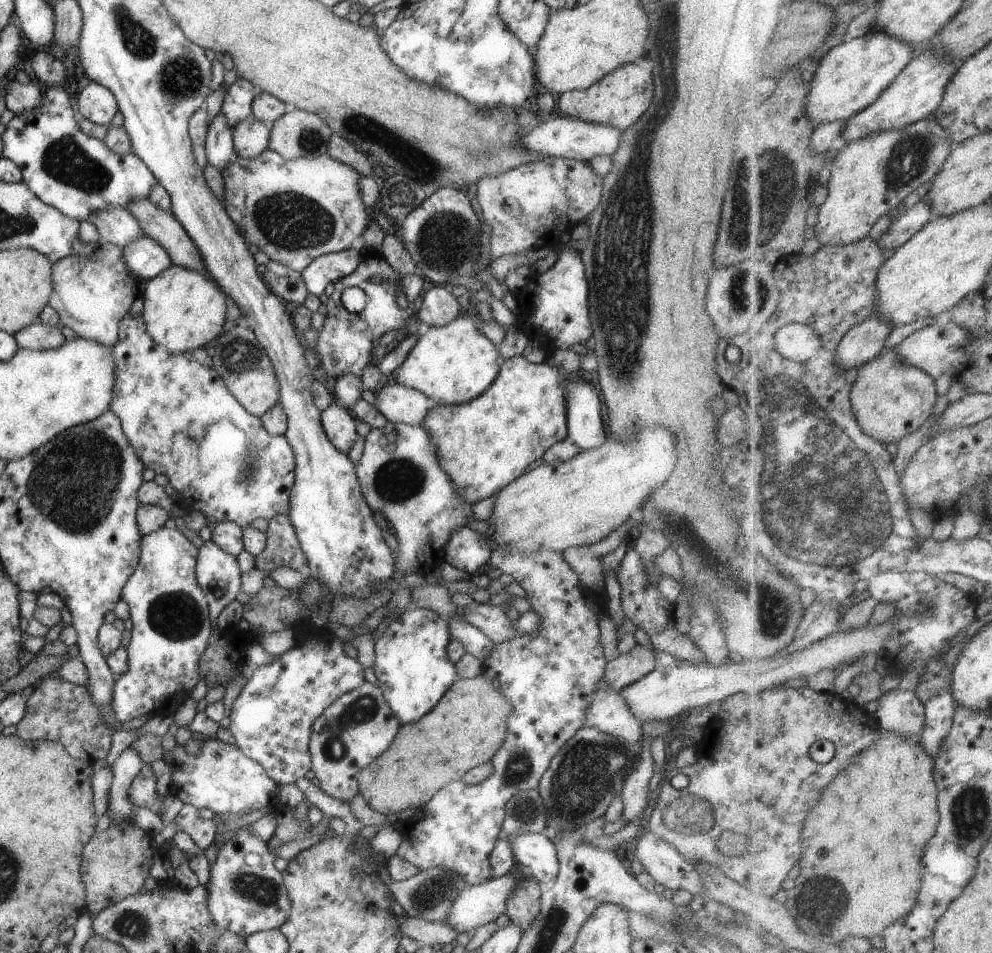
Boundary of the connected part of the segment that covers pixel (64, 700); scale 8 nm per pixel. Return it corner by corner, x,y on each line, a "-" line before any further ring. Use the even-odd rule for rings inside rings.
53,674
41,678
39,686
33,688
26,700
25,714
16,724
15,734
24,741
62,743
74,759
91,764
94,760
105,759
113,732
104,725
85,686
64,681

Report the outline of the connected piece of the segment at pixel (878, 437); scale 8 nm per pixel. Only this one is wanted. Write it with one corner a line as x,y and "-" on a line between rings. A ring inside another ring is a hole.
893,348
883,351
859,370
850,390
850,399
860,427
873,440
894,448
931,418
937,402
937,388
930,374
908,365

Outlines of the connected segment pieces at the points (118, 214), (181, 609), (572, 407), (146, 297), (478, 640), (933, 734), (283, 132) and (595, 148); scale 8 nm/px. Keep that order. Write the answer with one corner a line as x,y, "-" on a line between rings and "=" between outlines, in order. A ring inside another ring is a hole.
121,207
92,212
86,221
97,229
100,243
109,243
120,249
143,235
131,213
=
161,527
142,535
139,541
140,553
135,570
129,575
120,592
121,600
129,607
132,628
127,644
126,669
114,676
110,711
120,723
125,720
159,714
173,714
178,706
189,697
191,689
200,678
198,660
205,650
211,632
208,604
195,580
197,549
176,528
=
581,379
565,381
566,433
579,450
598,447
608,436
599,415
599,396
590,382
=
169,265
159,274
150,278
142,289
142,311
140,315
145,323
146,331
160,347
171,352
187,352
194,348
212,345
215,338
222,332
221,325
226,320
226,296
213,281
207,280
195,269
=
460,610
447,622
450,638
458,640
465,653
472,654
482,664
494,644
478,628
466,623
=
952,682
950,686
945,690
939,693
937,696
934,696
929,702
926,702
926,728
923,731
921,742
927,751
927,754
936,760
938,757
939,751
941,750
943,741
947,738
949,731
951,730
954,714
957,707
957,702
954,699
954,696
951,692
=
295,108
283,113
268,127
268,149
285,160
325,153
333,133
317,114
=
559,116
555,119
546,118
543,124
533,127
526,135
519,138
519,146
549,157
588,162
593,155
611,155
618,147
619,139
621,131
618,128

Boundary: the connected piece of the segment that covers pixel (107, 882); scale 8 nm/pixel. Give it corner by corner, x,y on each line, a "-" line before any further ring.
109,826
94,832
82,848
79,872
85,885
84,908
91,921
105,907
119,902
123,897
139,892
147,878
152,856
160,848
153,850
149,846
153,833
142,831
135,826
117,829

